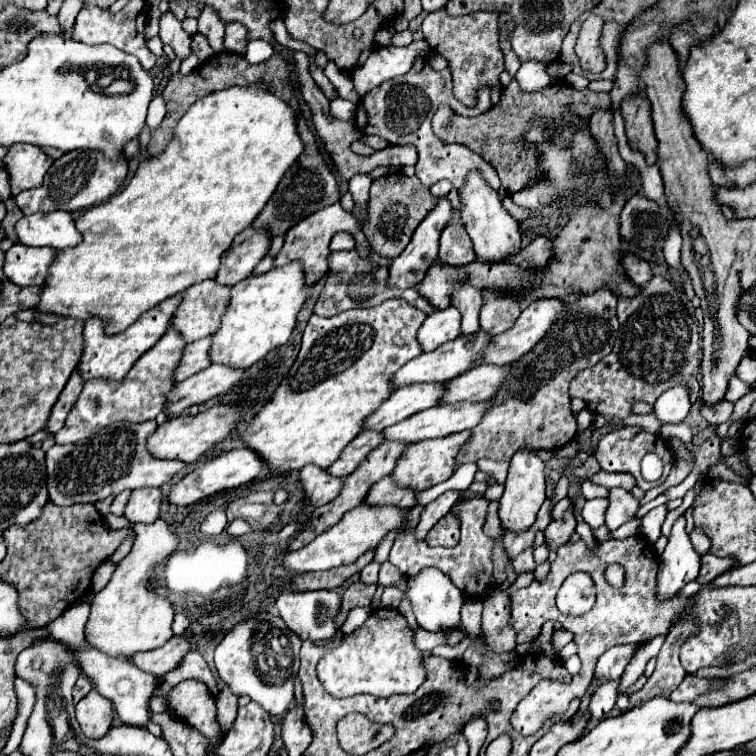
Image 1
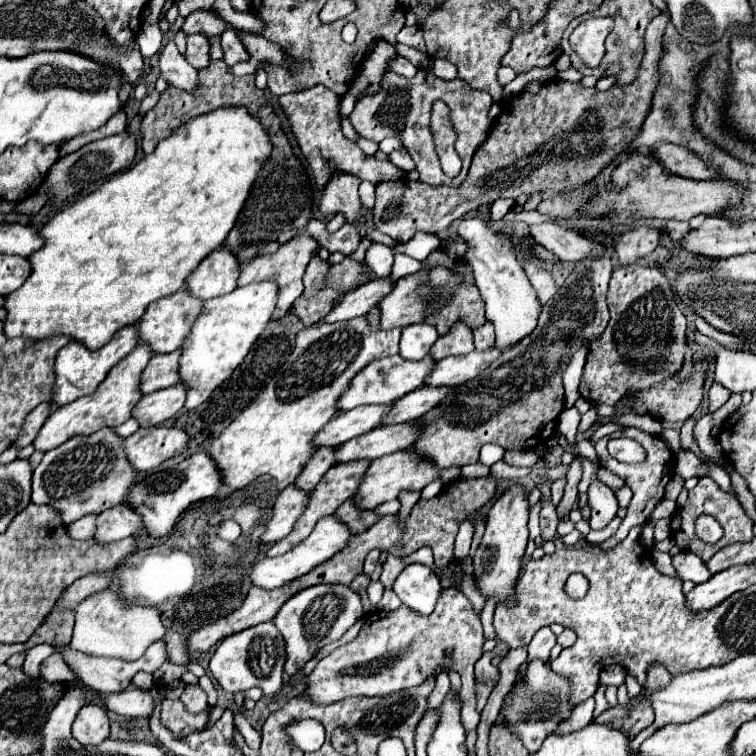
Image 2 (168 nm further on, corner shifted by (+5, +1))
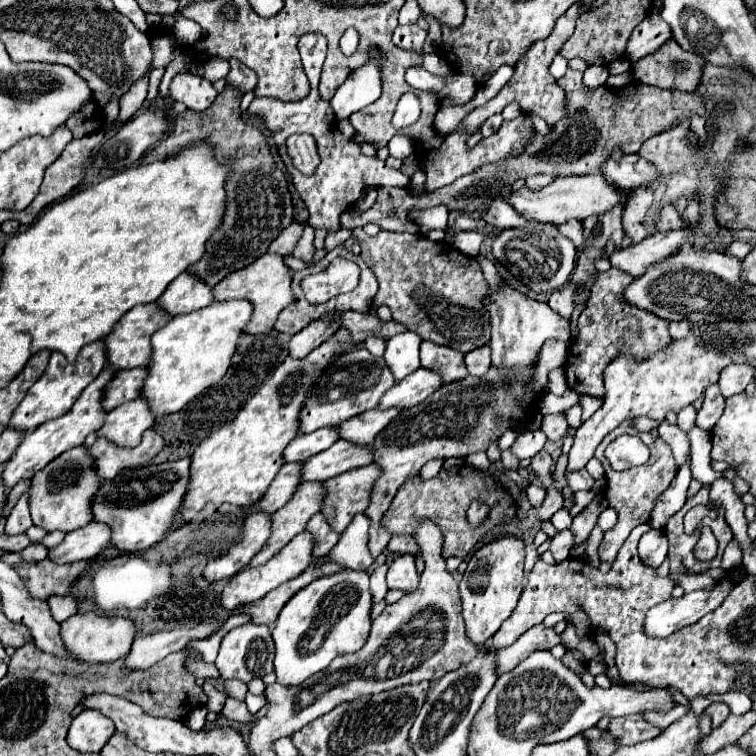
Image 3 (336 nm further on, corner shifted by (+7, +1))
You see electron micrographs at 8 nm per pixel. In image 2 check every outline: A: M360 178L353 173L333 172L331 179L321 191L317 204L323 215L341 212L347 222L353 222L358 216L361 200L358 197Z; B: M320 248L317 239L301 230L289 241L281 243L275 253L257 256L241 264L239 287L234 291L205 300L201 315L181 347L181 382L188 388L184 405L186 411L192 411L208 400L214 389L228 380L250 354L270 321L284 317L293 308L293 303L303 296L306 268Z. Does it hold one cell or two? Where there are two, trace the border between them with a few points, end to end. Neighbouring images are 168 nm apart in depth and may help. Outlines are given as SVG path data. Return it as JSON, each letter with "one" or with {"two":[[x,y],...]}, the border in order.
{"A":"one","B":{"two":[[239,286],[259,280],[273,281],[278,288],[273,319]]}}

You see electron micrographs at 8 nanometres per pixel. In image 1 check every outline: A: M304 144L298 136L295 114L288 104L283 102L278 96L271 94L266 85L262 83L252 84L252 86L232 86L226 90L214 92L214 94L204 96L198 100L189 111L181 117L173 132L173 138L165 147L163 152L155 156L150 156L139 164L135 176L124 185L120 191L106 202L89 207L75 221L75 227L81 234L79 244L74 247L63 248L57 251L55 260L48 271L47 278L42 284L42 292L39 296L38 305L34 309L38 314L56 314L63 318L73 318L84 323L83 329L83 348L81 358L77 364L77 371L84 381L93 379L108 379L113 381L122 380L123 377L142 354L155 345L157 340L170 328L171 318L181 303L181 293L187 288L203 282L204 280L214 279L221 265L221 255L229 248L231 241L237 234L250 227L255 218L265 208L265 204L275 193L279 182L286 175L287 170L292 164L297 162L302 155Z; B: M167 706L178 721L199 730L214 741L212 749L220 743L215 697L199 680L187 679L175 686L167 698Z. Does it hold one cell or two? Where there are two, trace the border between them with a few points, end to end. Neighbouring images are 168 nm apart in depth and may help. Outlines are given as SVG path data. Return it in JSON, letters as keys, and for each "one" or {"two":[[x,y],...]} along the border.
{"A":{"two":[[179,295],[166,297],[118,333],[107,335],[102,322],[95,316],[85,323]]},"B":"one"}

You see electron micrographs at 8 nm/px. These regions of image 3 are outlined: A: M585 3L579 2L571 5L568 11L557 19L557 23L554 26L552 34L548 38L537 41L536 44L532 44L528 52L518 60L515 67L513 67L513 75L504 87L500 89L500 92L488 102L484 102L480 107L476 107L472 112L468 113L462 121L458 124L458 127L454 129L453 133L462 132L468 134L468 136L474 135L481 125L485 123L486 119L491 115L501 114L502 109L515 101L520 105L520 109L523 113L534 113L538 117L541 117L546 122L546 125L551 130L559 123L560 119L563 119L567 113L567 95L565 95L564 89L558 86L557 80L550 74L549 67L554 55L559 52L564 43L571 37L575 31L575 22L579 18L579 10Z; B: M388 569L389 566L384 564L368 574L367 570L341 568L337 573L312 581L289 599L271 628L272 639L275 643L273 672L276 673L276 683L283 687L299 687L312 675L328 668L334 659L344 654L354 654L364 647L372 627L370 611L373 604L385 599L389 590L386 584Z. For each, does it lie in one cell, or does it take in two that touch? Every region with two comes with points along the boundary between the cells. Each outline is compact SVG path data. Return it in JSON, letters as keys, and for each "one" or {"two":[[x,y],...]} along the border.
{"A":"one","B":{"two":[[371,574],[368,586],[373,603]]}}

